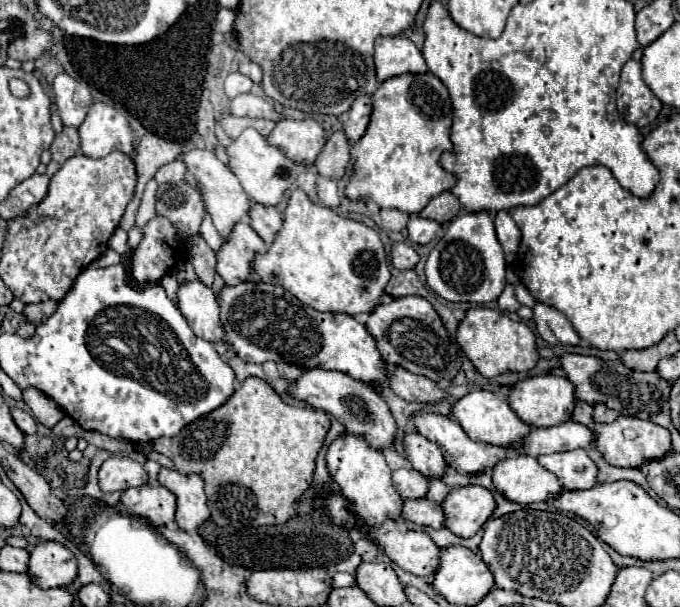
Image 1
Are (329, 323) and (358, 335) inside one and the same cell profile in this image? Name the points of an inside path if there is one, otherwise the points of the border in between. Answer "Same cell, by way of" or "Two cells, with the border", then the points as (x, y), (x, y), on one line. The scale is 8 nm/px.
Same cell, by way of (337, 340)

